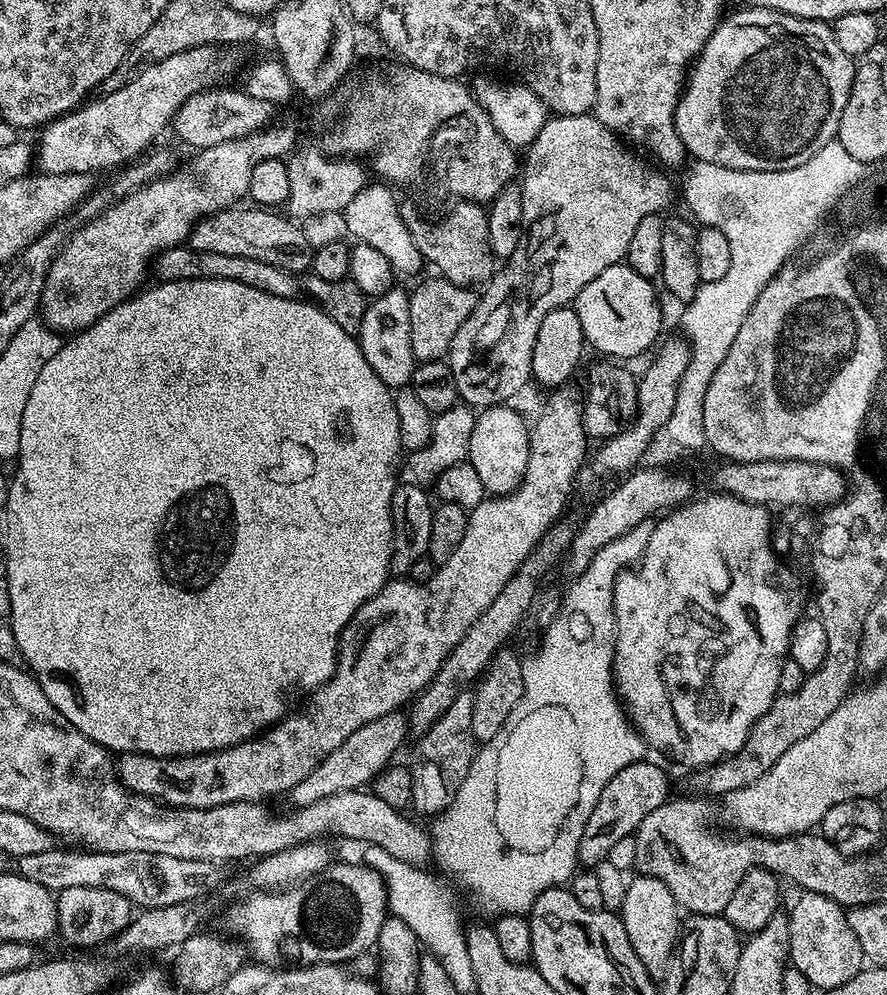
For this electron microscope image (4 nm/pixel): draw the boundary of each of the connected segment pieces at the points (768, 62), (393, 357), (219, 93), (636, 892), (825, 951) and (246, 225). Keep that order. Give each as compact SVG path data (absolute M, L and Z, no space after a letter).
M741 6L737 12L731 12L729 11L721 19L712 37L705 42L698 59L691 65L690 71L687 73L684 91L680 94L680 101L676 107L676 129L684 143L685 153L692 160L714 162L714 166L726 166L730 170L773 172L802 166L802 162L806 162L811 156L818 154L818 150L822 150L822 145L800 144L800 140L830 142L834 138L833 136L804 136L804 124L812 124L812 120L800 120L800 124L796 124L796 112L800 112L800 116L804 116L804 112L808 112L808 116L812 116L812 112L820 112L820 108L824 108L824 116L820 116L820 124L816 124L816 132L820 132L820 128L828 128L828 124L824 124L824 120L828 120L828 112L832 112L832 108L836 108L836 104L832 104L832 88L828 88L828 76L824 76L824 72L820 72L820 64L816 64L816 56L812 56L812 40L808 40L808 36L796 36L796 32L776 32L776 24L756 24L756 20L748 20L748 16L752 16L750 7Z
M394 286L386 294L375 297L369 303L358 333L360 349L366 362L370 362L370 370L374 370L374 374L378 374L378 378L382 378L385 386L393 390L411 385L412 375L418 363L410 344L408 297L409 293L403 292L400 286Z
M217 86L188 98L178 110L174 121L177 138L185 140L192 150L199 150L218 146L218 142L230 142L234 138L262 132L269 127L273 123L272 115L278 112L277 105L262 102L260 98L250 98L247 92L236 88Z
M633 875L628 881L626 898L618 915L626 926L630 946L634 946L634 954L638 954L648 975L653 978L663 977L672 961L672 954L678 947L678 937L682 931L682 912L672 891L662 882L658 882L658 878Z
M801 891L788 912L788 958L791 967L848 966L850 922L843 904L822 894Z
M233 206L225 208L222 212L215 212L212 216L206 216L192 229L190 246L199 252L210 254L234 254L237 258L258 258L258 262L270 262L279 264L290 272L304 274L312 267L312 254L314 249L310 242L306 242L306 234L302 234L300 224L295 219L281 214L276 210L261 210L256 206Z

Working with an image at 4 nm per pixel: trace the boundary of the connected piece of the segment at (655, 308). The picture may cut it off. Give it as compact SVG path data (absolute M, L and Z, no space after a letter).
M627 262L612 264L594 282L590 282L576 295L574 307L578 314L578 322L582 322L584 339L589 345L592 344L600 352L605 352L605 357L619 358L628 362L631 356L640 356L648 347L655 345L661 339L660 334L660 304L656 301L657 285L651 279L638 270L634 270Z

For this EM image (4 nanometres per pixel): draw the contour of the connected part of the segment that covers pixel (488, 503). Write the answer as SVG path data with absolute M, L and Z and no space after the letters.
M572 386L561 387L549 396L552 397L549 398L548 405L541 410L536 424L534 420L531 425L528 438L530 458L526 474L515 493L506 496L489 495L477 508L469 511L466 538L462 538L458 550L450 554L445 564L437 567L434 578L424 584L418 584L411 578L389 579L381 592L356 611L340 636L340 651L334 674L318 691L312 693L303 707L285 716L279 724L272 725L267 732L261 732L251 740L221 752L203 752L197 756L123 753L114 764L120 783L128 791L170 808L207 809L224 807L227 804L268 802L271 796L280 796L283 792L284 795L291 793L292 788L298 786L298 782L302 782L302 778L306 778L310 770L314 770L314 766L334 754L334 750L338 750L338 746L342 746L346 738L362 730L362 726L391 712L401 711L409 703L410 697L419 696L420 691L432 681L434 674L438 674L450 650L454 650L454 646L462 642L466 630L470 630L470 626L478 622L486 606L490 606L490 602L494 602L494 598L502 594L502 586L510 582L524 559L559 521L556 519L563 514L572 487L578 484L578 477L590 452L590 437L584 431L582 396Z

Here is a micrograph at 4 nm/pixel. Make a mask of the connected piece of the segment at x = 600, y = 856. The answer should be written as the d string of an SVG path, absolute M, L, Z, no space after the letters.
M645 758L636 760L630 766L622 766L622 770L618 770L618 774L614 774L614 778L606 782L606 790L598 794L598 802L590 814L590 822L586 822L586 830L582 830L582 842L578 846L578 860L581 865L595 866L602 863L621 838L635 833L636 827L640 825L642 818L646 818L646 814L650 814L650 810L658 810L658 806L662 806L669 799L668 776L658 765L651 764L650 760Z

